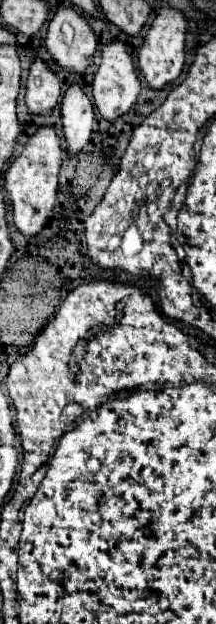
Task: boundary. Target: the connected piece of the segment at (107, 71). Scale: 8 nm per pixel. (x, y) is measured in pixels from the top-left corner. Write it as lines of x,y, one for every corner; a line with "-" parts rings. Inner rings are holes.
119,40
107,42
101,50
101,64
93,76
93,102
95,102
97,110
101,112
101,116
107,120
115,120
115,118
123,116
137,102
139,86
141,86
141,82
137,76
137,64
135,64
133,56
129,54
127,44
119,42

